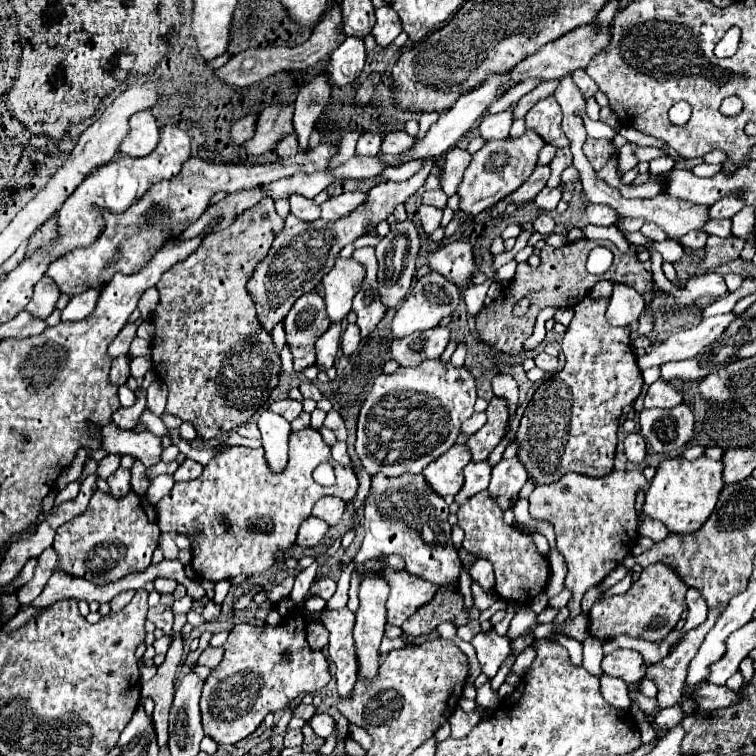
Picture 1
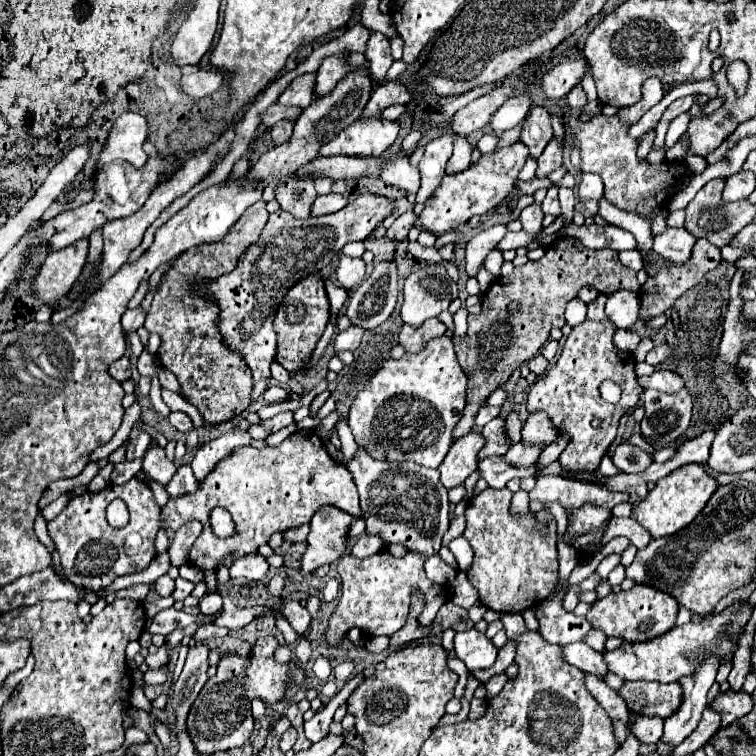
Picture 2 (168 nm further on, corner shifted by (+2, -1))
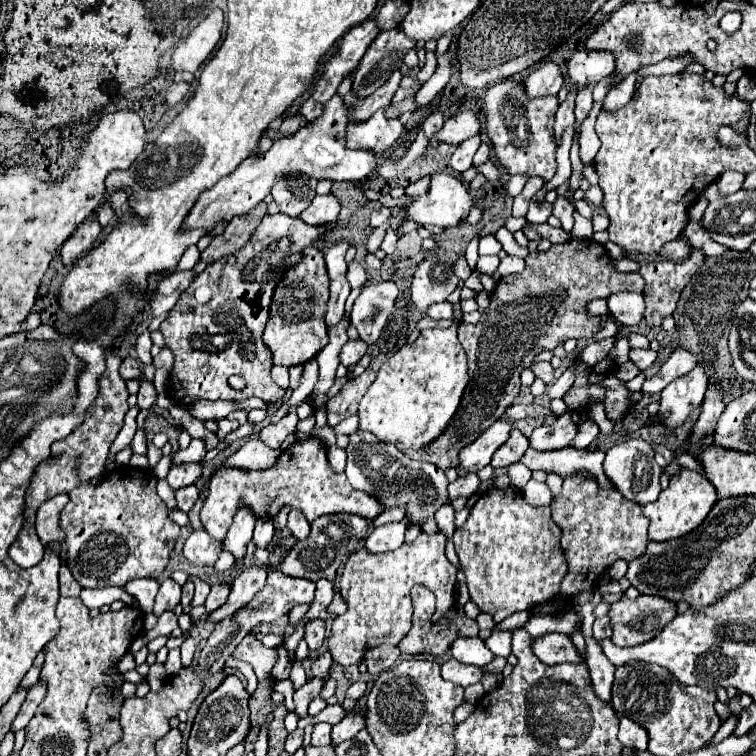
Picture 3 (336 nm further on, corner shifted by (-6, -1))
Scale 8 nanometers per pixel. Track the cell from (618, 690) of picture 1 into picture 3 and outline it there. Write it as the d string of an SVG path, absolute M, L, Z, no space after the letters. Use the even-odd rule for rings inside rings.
M556 632L534 638L532 652L542 664L548 664L548 666L560 664L560 662L582 662L572 638Z

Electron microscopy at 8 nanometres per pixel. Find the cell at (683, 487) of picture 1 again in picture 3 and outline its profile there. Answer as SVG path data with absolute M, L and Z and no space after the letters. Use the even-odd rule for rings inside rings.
M678 470L670 478L670 486L666 490L662 490L660 498L656 502L644 506L644 516L650 520L648 538L654 542L666 542L666 540L680 538L680 536L692 532L694 528L698 528L704 522L704 518L708 516L708 512L712 510L714 504L716 504L716 492L714 492L712 484L708 484L708 480L704 480L704 476L700 472Z

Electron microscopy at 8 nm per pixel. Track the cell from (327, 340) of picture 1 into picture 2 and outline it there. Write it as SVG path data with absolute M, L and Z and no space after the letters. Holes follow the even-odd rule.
M329 278L325 281L325 288L330 302L330 310L334 316L338 316L347 299L347 291L335 285Z

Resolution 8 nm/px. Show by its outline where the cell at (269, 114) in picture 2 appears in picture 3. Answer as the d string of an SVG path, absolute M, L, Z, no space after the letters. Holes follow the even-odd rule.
M312 98L306 100L306 102L302 104L302 108L300 108L300 114L304 114L304 116L308 118L308 122L314 122L316 118L320 118L322 112L324 112L324 104L314 102Z

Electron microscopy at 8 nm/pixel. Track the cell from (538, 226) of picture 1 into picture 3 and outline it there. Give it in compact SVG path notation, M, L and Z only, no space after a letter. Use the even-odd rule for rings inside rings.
M542 186L542 188L534 194L534 198L530 200L530 210L528 210L528 214L526 214L526 220L528 220L530 224L544 224L544 222L548 220L548 216L552 214L552 204L548 204L548 202L544 200L544 196L546 196L546 188Z

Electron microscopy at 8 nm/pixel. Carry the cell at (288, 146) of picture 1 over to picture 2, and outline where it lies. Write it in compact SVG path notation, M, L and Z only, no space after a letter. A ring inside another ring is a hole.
M280 120L278 124L274 124L274 126L270 128L272 142L274 142L276 146L280 146L280 144L288 142L288 140L292 138L292 128L294 128L294 124L292 124L292 122L288 122L288 120Z

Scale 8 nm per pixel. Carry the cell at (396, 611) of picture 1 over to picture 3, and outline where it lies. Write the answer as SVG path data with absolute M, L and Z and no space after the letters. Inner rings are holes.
M438 530L434 536L420 534L412 544L402 544L394 552L374 554L360 548L348 556L344 572L340 576L340 594L346 598L348 610L336 616L328 640L328 650L336 664L348 668L356 666L368 648L380 644L396 646L412 628L412 600L410 590L414 584L422 584L436 596L436 612L432 622L440 620L444 612L454 606L456 568L444 554L446 536Z

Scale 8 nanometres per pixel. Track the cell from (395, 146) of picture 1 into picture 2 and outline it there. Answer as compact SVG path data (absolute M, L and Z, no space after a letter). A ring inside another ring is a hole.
M372 118L368 122L356 120L334 140L320 148L320 156L382 156L398 136L398 122L380 122Z

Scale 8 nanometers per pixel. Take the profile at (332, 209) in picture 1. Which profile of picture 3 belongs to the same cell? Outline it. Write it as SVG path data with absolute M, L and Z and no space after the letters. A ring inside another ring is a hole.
M326 194L326 196L316 196L312 204L298 214L298 218L310 226L324 226L324 224L328 226L338 220L338 212L340 212L338 198Z

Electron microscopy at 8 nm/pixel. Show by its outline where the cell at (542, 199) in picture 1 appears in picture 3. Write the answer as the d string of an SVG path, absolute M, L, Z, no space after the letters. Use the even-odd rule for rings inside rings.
M560 196L556 200L552 214L562 222L562 230L564 232L570 232L572 230L572 226L574 226L574 216L572 216L574 214L574 208L572 208L572 204L564 196Z

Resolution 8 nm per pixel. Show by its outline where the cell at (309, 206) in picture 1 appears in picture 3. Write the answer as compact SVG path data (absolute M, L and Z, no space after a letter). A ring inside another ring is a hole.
M286 176L284 180L272 186L270 194L278 202L282 214L298 216L298 212L302 212L312 202L314 188L316 188L316 180L312 178L300 180L298 176Z

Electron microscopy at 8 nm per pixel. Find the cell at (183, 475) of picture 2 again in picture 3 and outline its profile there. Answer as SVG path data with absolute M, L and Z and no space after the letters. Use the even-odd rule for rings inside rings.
M190 486L190 488L182 488L176 492L176 500L178 500L178 508L182 512L190 512L190 508L196 504L198 500L198 488Z

